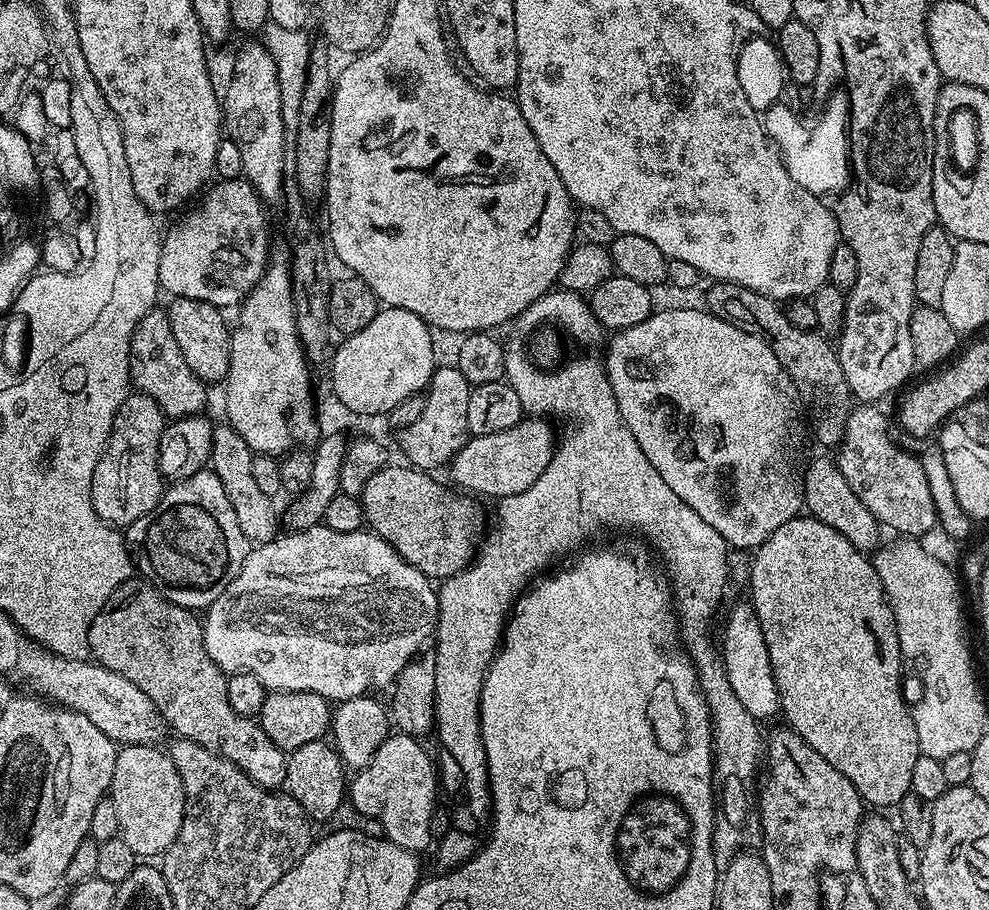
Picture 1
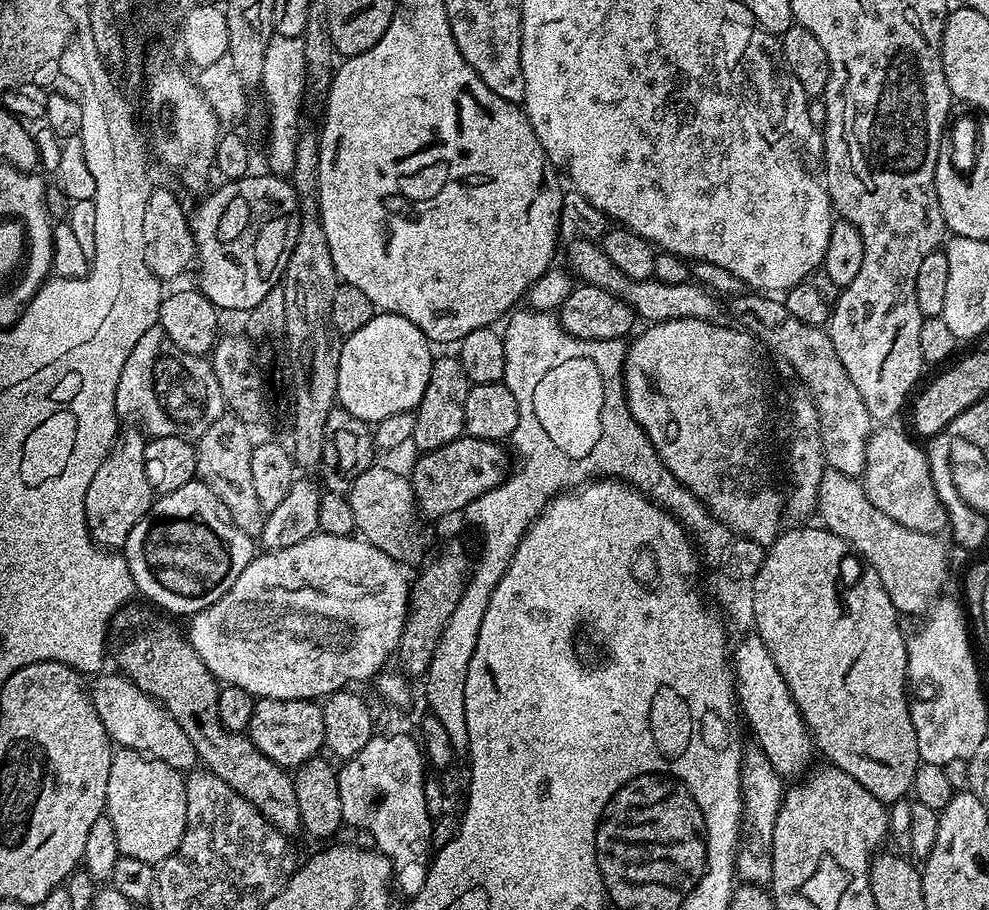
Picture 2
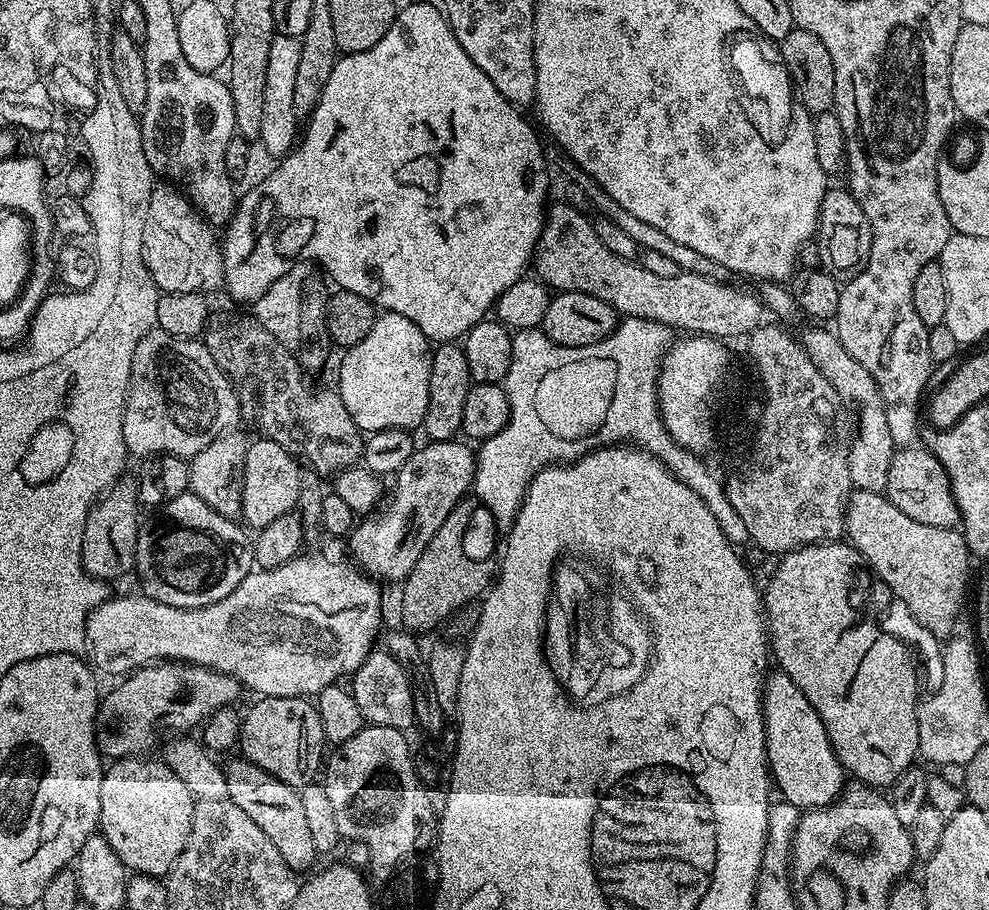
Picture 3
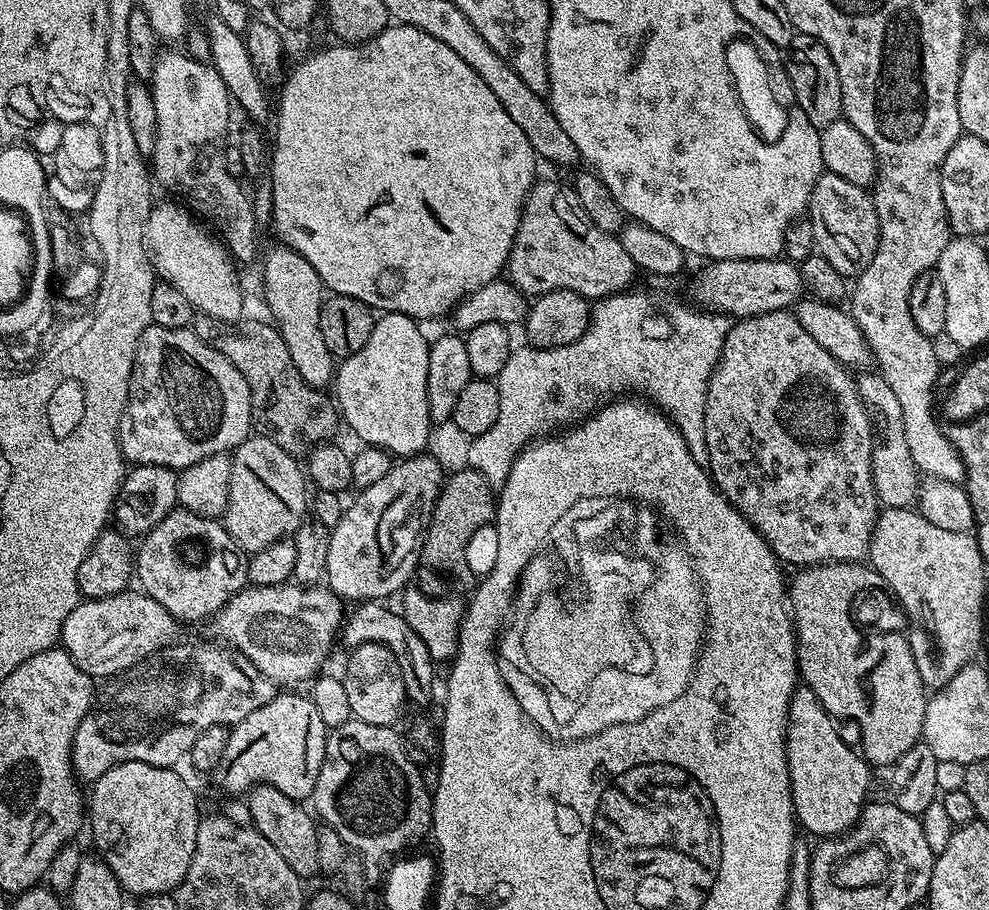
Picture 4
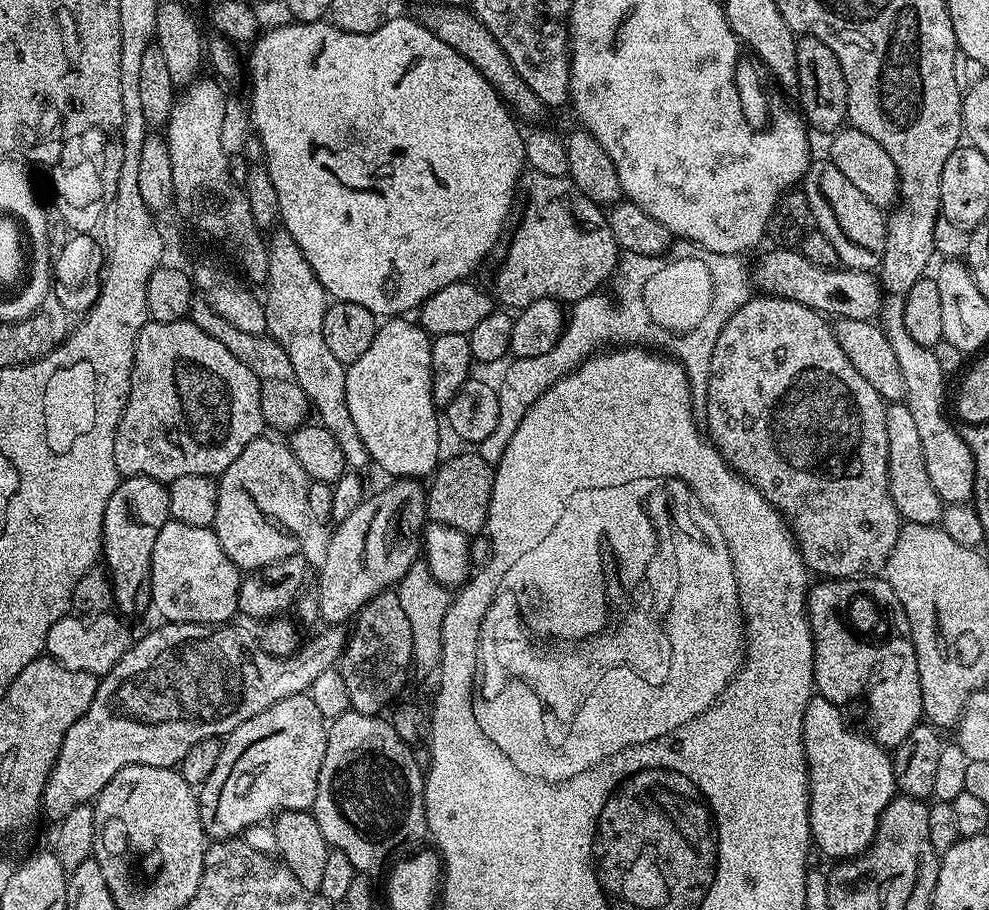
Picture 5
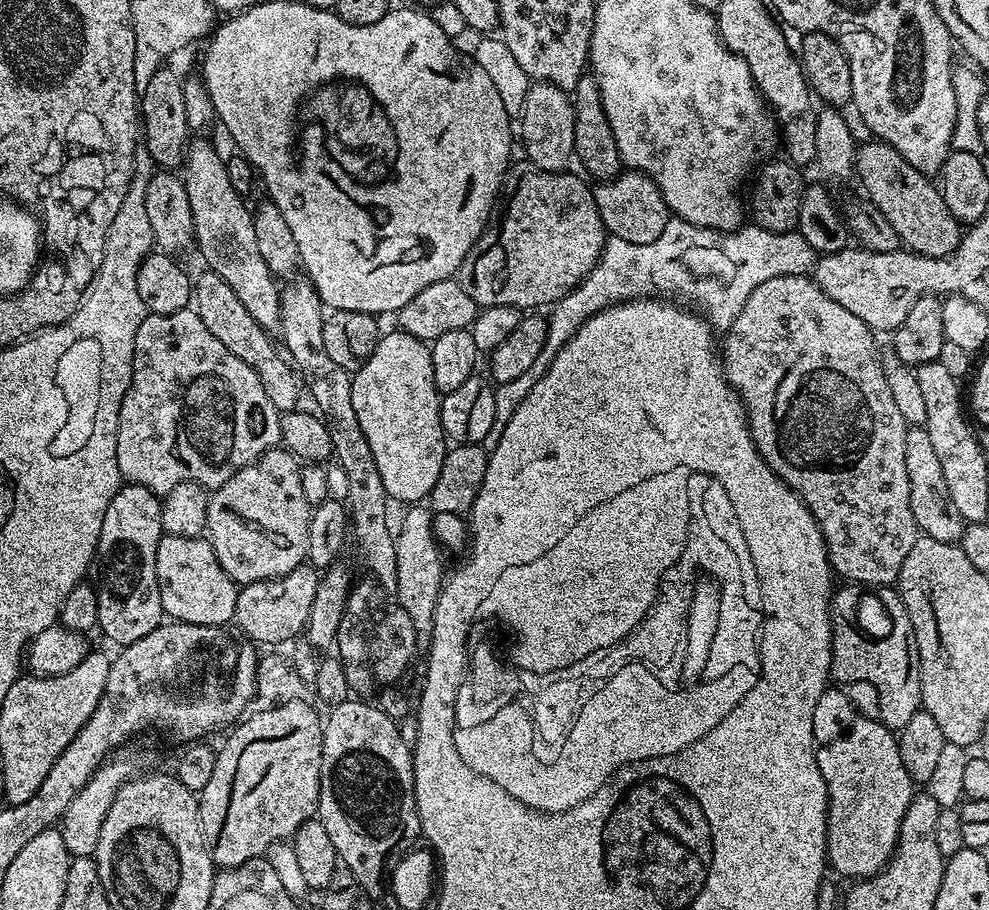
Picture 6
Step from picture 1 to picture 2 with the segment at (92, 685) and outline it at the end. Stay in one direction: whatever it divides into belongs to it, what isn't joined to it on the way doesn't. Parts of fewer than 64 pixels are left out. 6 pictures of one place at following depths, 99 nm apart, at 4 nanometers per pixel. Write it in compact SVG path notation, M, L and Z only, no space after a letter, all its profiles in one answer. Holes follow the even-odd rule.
M100 674L95 677L96 685L91 685L90 695L94 710L98 710L98 718L102 718L102 726L106 726L113 745L144 752L166 762L166 766L177 768L181 774L195 769L198 761L194 742L186 738L186 733L183 732L182 726L178 726L175 718L127 676L108 675Z

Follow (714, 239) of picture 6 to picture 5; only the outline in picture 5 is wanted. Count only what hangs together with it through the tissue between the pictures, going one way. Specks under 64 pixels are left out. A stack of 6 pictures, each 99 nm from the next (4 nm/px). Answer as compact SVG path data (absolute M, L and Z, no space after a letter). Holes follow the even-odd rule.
M677 239L670 247L657 256L647 256L646 254L634 254L633 252L624 252L620 259L616 262L616 269L612 272L612 279L610 281L610 289L612 288L612 296L607 296L607 291L601 290L599 292L591 292L586 298L575 301L571 305L570 315L567 317L564 325L564 333L560 335L558 343L552 347L546 354L542 354L538 358L522 358L521 360L513 359L512 365L504 372L504 381L498 384L498 391L500 393L500 401L498 402L498 426L494 426L494 431L482 441L478 446L478 453L482 458L491 465L497 464L502 458L502 454L506 450L506 446L510 442L510 438L514 438L514 430L518 430L518 422L522 422L522 418L526 414L526 410L534 403L534 401L544 393L550 386L554 386L554 382L558 382L561 376L571 372L572 369L577 368L582 361L588 359L597 351L599 344L604 344L607 340L613 340L611 343L616 346L647 346L652 350L659 350L661 353L667 354L672 359L684 367L688 375L688 382L692 385L693 397L702 398L708 393L708 379L710 378L710 358L714 354L714 342L718 342L718 334L722 334L722 326L726 326L726 322L733 314L739 310L740 307L750 298L750 268L749 265L744 265L745 257L743 255L727 256L726 254L718 254L714 250L706 250L702 246L698 246L689 240Z

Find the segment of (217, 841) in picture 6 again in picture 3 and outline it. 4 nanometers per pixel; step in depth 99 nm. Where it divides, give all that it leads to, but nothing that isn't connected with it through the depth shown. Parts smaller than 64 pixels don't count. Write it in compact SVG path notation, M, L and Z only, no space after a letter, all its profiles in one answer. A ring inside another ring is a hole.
M265 696L257 701L248 713L246 711L243 713L244 725L240 731L239 755L245 760L254 762L254 766L262 766L262 770L286 782L292 788L297 790L305 788L321 775L322 761L326 756L324 731L315 703L311 699L299 696Z

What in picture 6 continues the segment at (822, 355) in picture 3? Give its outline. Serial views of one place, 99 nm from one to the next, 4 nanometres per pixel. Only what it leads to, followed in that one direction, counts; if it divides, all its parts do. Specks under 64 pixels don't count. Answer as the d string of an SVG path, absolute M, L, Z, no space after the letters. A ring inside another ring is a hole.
M922 426L909 427L906 434L906 478L910 478L910 510L914 510L914 522L923 535L938 538L938 542L954 544L959 541L966 527L962 514L950 499L946 477L938 463L938 453L930 442L930 434Z

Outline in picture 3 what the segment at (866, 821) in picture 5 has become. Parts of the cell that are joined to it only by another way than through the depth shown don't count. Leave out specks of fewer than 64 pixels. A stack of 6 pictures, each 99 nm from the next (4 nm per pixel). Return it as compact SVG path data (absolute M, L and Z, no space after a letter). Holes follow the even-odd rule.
M779 670L764 681L764 733L768 770L779 795L784 795L783 803L811 810L833 804L840 797L846 787L846 773L826 734L826 726L822 726L818 710L810 706L810 698Z

